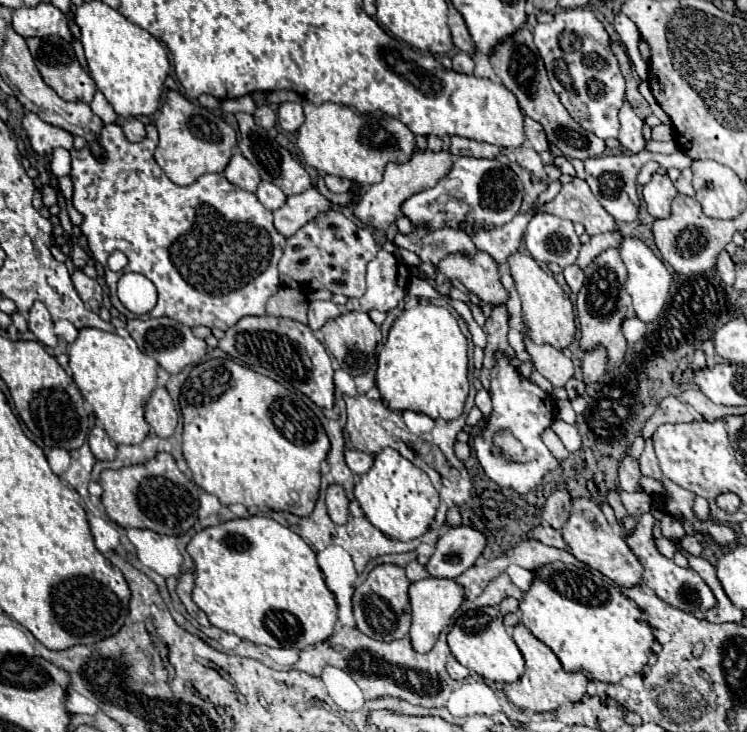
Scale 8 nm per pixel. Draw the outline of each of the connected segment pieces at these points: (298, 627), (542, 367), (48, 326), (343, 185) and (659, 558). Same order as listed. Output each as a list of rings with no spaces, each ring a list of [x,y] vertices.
[[[265,516],[235,518],[217,526],[203,528],[189,544],[187,552],[195,562],[193,602],[207,614],[209,622],[253,644],[271,648],[307,648],[327,640],[337,622],[337,604],[315,560],[315,552],[289,528]]]
[[[527,338],[527,350],[533,358],[533,366],[555,386],[565,386],[565,382],[573,376],[573,362],[565,358],[563,352],[553,350],[551,346],[537,346]]]
[[[35,302],[29,310],[29,330],[37,336],[37,340],[45,346],[57,346],[57,336],[53,332],[53,320],[43,302]]]
[[[325,174],[323,180],[325,180],[325,184],[327,184],[327,188],[329,188],[331,192],[347,192],[347,190],[351,188],[351,182],[349,182],[347,178],[339,178],[339,176],[329,176],[329,174]]]
[[[647,512],[637,518],[637,526],[627,534],[625,542],[633,550],[633,554],[639,558],[643,564],[643,584],[647,584],[663,602],[667,602],[673,608],[679,608],[683,612],[705,612],[715,606],[715,596],[711,588],[703,582],[703,578],[691,570],[691,568],[679,568],[671,558],[663,556],[659,548],[655,546],[655,536],[653,536],[653,522],[655,518]]]

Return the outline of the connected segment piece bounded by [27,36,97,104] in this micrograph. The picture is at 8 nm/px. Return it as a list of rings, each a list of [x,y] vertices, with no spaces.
[[[57,36],[27,38],[27,44],[29,44],[35,66],[39,68],[45,84],[51,86],[63,100],[67,100],[67,102],[85,102],[85,104],[89,104],[93,100],[93,94],[97,90],[95,84],[93,84],[93,78],[81,68],[79,60],[73,52],[73,46],[67,40],[57,38]]]

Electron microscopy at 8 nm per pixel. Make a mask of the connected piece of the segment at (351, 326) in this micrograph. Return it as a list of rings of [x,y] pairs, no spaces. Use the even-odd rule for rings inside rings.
[[[345,312],[329,322],[325,322],[325,326],[321,328],[323,336],[325,336],[325,346],[327,350],[335,356],[337,364],[351,376],[359,376],[365,374],[369,368],[373,368],[377,364],[377,342],[381,340],[381,330],[379,326],[369,318],[367,312]]]

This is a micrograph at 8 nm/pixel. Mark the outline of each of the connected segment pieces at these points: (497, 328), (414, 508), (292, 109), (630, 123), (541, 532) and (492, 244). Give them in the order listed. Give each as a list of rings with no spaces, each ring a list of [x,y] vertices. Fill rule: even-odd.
[[[497,304],[493,306],[491,310],[491,316],[487,318],[485,326],[483,326],[485,334],[487,334],[487,348],[485,348],[485,360],[483,360],[483,368],[491,368],[495,364],[493,360],[493,352],[495,350],[503,350],[511,356],[511,364],[513,366],[519,366],[519,360],[515,358],[513,350],[509,348],[507,344],[507,308],[503,304]]]
[[[385,448],[375,456],[371,470],[359,478],[353,494],[367,520],[377,530],[393,540],[403,542],[423,536],[429,530],[429,524],[433,522],[435,510],[439,506],[439,494],[429,476],[393,448]]]
[[[283,102],[279,106],[279,126],[287,132],[295,132],[303,124],[303,108],[295,102]]]
[[[623,102],[619,110],[619,120],[621,120],[621,130],[619,130],[619,142],[629,150],[629,152],[641,152],[645,146],[641,128],[643,120],[633,112],[629,102]]]
[[[541,524],[541,526],[533,528],[533,530],[531,530],[531,538],[539,540],[541,544],[547,544],[547,546],[567,548],[565,542],[563,542],[563,538],[561,538],[561,534],[559,534],[555,528],[551,528],[549,524]]]
[[[533,212],[517,214],[511,222],[501,226],[501,230],[485,230],[485,234],[469,234],[477,250],[487,252],[499,266],[507,264],[507,258],[513,256],[521,244],[525,228]]]

